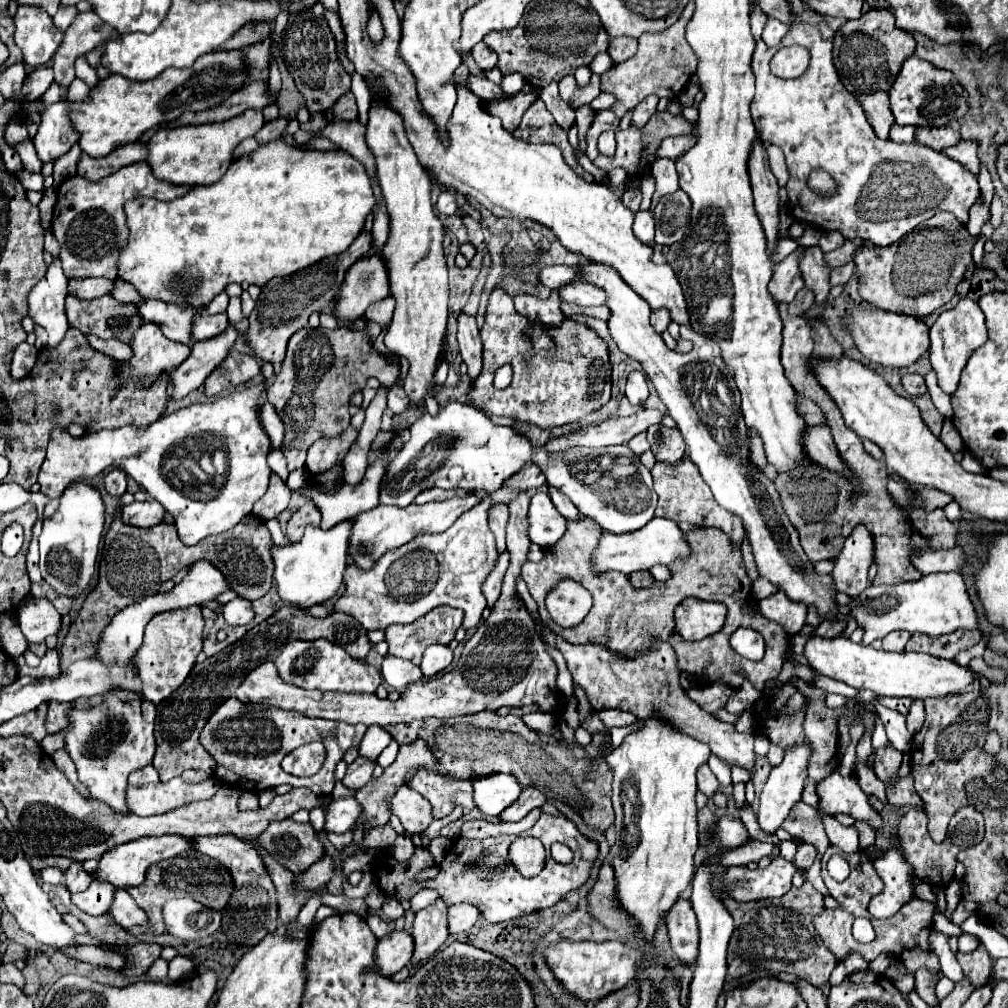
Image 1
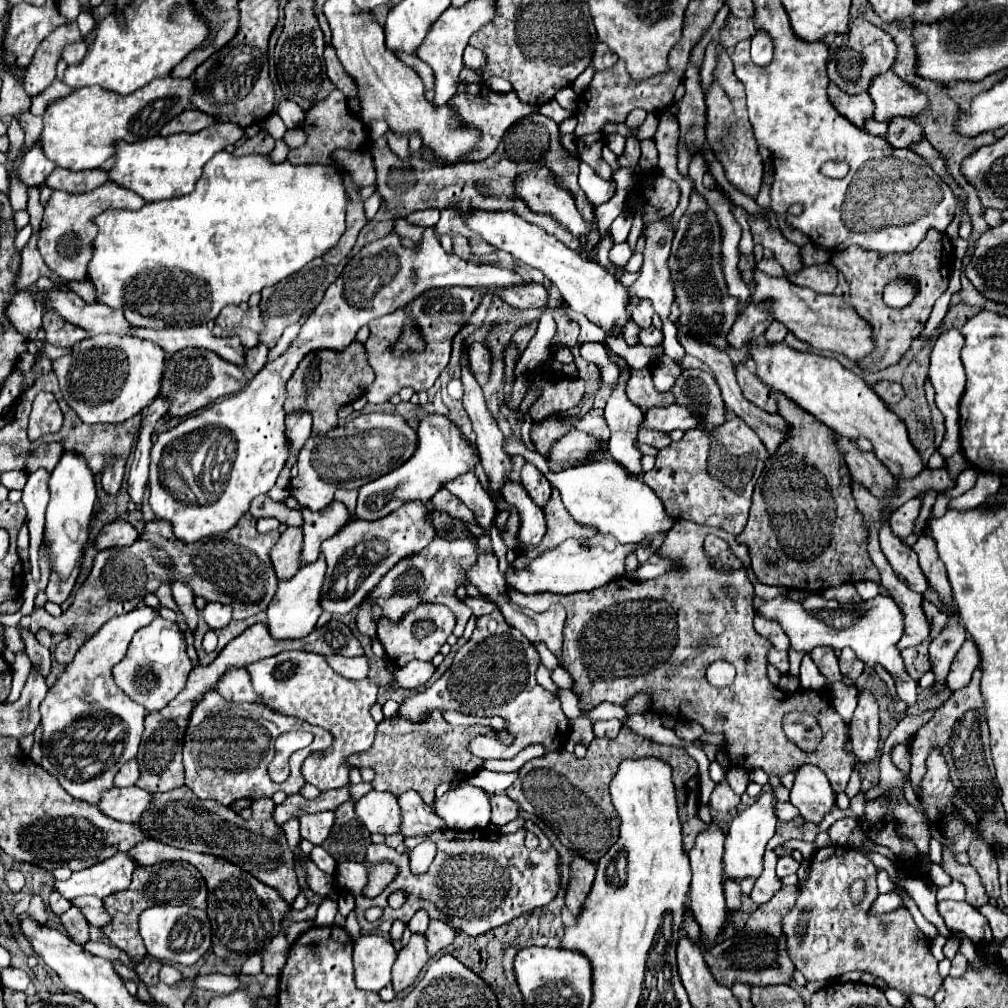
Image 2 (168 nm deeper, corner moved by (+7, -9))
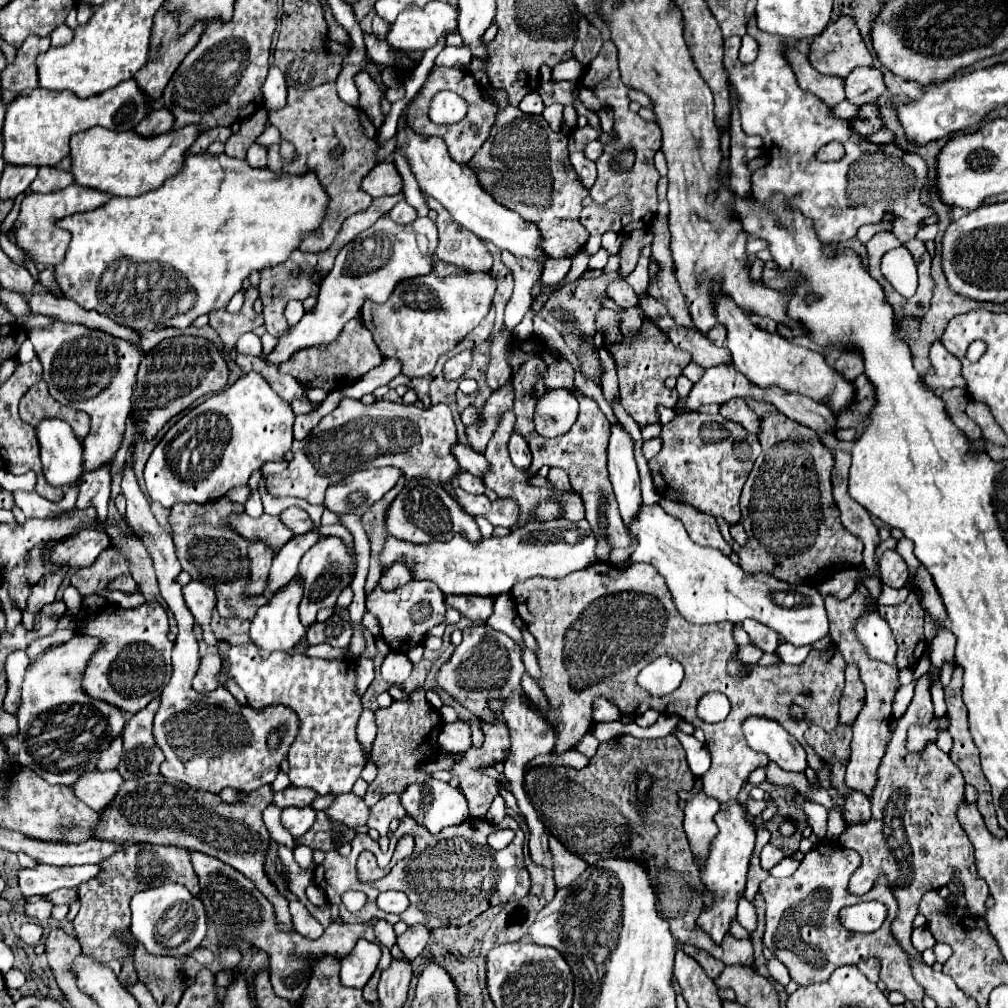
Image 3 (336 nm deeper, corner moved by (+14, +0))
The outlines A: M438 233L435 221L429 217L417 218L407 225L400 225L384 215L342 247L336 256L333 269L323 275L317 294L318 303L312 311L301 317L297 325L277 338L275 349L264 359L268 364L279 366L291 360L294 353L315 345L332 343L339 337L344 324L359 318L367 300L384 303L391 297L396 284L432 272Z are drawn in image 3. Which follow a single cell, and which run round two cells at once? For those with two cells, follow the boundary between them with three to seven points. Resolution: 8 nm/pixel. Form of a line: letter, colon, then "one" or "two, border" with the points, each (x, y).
A: one

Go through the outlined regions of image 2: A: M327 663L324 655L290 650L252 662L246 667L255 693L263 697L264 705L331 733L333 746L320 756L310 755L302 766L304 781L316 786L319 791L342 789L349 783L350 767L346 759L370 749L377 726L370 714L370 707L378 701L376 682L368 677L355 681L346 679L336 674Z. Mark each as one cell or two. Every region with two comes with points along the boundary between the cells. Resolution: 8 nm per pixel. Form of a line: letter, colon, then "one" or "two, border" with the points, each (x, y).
A: one

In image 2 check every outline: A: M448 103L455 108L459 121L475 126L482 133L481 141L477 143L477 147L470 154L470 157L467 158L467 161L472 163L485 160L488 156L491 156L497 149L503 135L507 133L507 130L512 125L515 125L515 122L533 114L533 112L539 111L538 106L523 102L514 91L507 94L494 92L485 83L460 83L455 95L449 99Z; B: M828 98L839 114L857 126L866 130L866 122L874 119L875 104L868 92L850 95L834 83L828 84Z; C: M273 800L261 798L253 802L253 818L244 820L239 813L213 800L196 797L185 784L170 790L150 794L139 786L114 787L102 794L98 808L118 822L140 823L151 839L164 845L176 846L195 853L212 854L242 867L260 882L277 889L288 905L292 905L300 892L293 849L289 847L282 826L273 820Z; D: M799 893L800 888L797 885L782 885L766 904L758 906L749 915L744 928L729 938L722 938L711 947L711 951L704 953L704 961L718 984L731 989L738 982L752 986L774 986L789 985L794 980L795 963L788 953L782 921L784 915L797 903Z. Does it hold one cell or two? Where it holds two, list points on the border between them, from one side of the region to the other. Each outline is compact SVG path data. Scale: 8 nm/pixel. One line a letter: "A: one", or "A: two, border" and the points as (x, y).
A: one
B: one
C: two, border (153, 795), (150, 806), (140, 816), (137, 820), (138, 822)
D: one

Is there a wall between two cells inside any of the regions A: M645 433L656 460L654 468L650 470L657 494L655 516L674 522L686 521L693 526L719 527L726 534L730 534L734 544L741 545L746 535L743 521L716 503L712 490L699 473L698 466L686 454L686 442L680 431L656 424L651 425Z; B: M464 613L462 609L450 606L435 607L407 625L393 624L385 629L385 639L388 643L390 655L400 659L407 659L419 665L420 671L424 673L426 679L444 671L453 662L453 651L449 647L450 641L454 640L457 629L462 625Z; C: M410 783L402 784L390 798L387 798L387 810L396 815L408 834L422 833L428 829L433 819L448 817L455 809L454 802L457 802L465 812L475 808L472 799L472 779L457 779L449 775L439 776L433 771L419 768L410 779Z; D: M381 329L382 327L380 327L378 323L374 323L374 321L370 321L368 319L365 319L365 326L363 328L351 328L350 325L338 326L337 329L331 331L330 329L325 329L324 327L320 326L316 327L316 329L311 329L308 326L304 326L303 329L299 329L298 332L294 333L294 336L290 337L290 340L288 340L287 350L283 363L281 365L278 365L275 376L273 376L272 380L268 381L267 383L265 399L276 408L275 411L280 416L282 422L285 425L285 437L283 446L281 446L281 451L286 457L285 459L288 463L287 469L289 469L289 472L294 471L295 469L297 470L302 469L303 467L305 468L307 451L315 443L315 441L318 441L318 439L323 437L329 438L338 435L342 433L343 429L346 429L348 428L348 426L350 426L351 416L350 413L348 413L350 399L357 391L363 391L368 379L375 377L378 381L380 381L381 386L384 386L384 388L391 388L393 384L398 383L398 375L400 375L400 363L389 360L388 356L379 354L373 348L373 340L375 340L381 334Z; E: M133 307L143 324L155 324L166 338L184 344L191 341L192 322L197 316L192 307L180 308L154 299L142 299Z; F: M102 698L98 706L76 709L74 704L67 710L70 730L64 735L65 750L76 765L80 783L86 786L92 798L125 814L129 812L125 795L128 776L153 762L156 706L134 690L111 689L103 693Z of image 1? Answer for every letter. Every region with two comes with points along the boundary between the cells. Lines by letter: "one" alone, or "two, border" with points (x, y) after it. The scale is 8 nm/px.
A: two, border (685, 452), (675, 464), (661, 461), (656, 462)
B: two, border (448, 645), (430, 644), (424, 650), (419, 665)
C: two, border (407, 784), (414, 788), (429, 803), (430, 815), (433, 818)
D: one
E: one
F: one

